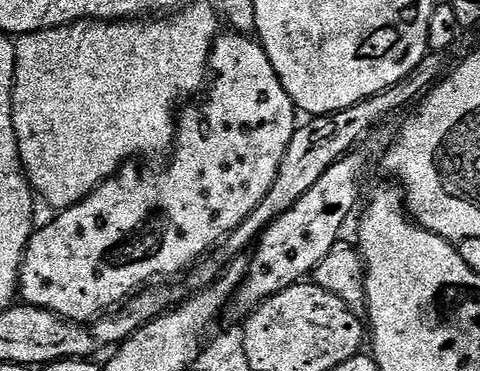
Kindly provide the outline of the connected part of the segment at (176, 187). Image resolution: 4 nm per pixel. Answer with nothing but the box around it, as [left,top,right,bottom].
[18,30,298,322]

